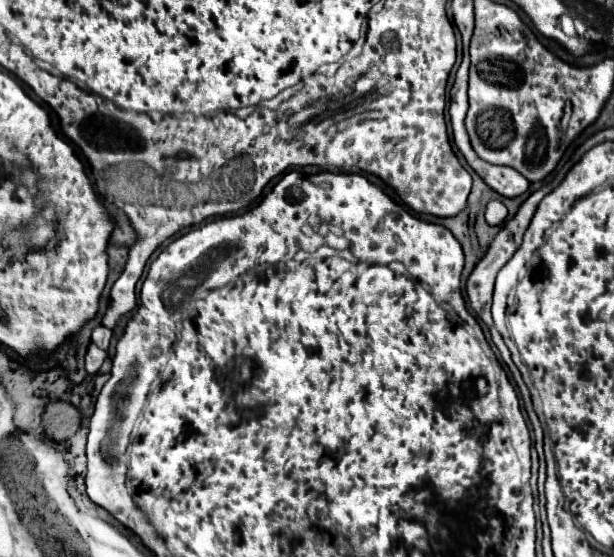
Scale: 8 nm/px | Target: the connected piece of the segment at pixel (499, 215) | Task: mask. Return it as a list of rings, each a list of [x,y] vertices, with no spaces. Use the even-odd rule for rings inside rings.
[[[493,200],[487,204],[484,217],[489,225],[499,226],[507,220],[508,210],[501,201]]]

